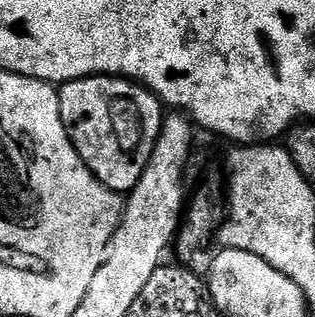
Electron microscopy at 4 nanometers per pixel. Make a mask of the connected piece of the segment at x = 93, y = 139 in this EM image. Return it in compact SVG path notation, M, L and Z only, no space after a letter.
M110 75L75 79L58 88L61 121L86 167L111 191L129 193L141 181L163 128L165 108L141 83Z

